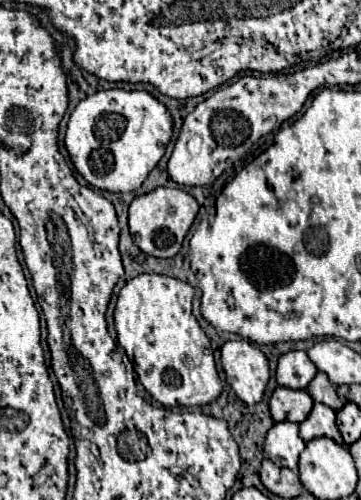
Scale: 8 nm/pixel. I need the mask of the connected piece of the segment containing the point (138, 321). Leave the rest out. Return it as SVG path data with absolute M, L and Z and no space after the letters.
M138 275L118 295L114 311L117 343L132 361L144 389L164 407L208 405L222 391L210 339L192 313L192 297L192 285L166 275Z

